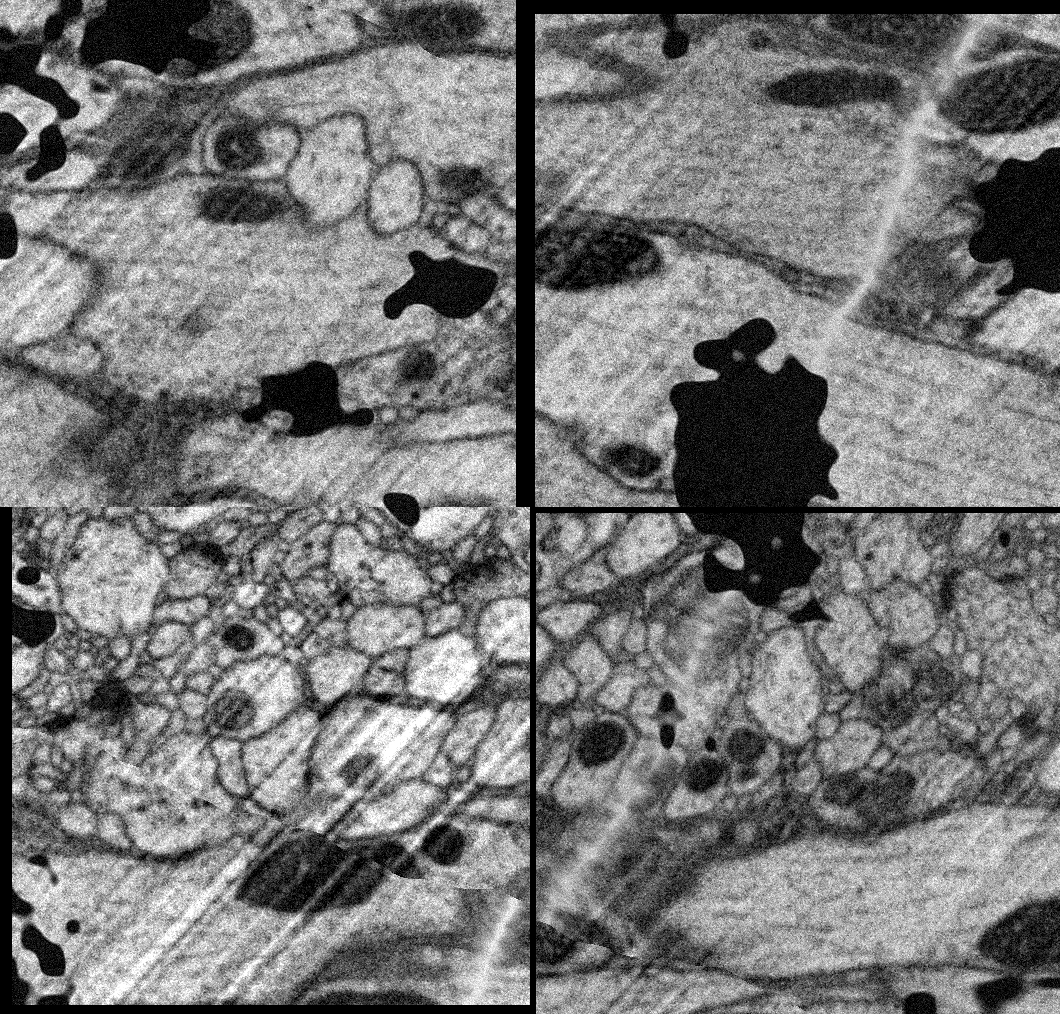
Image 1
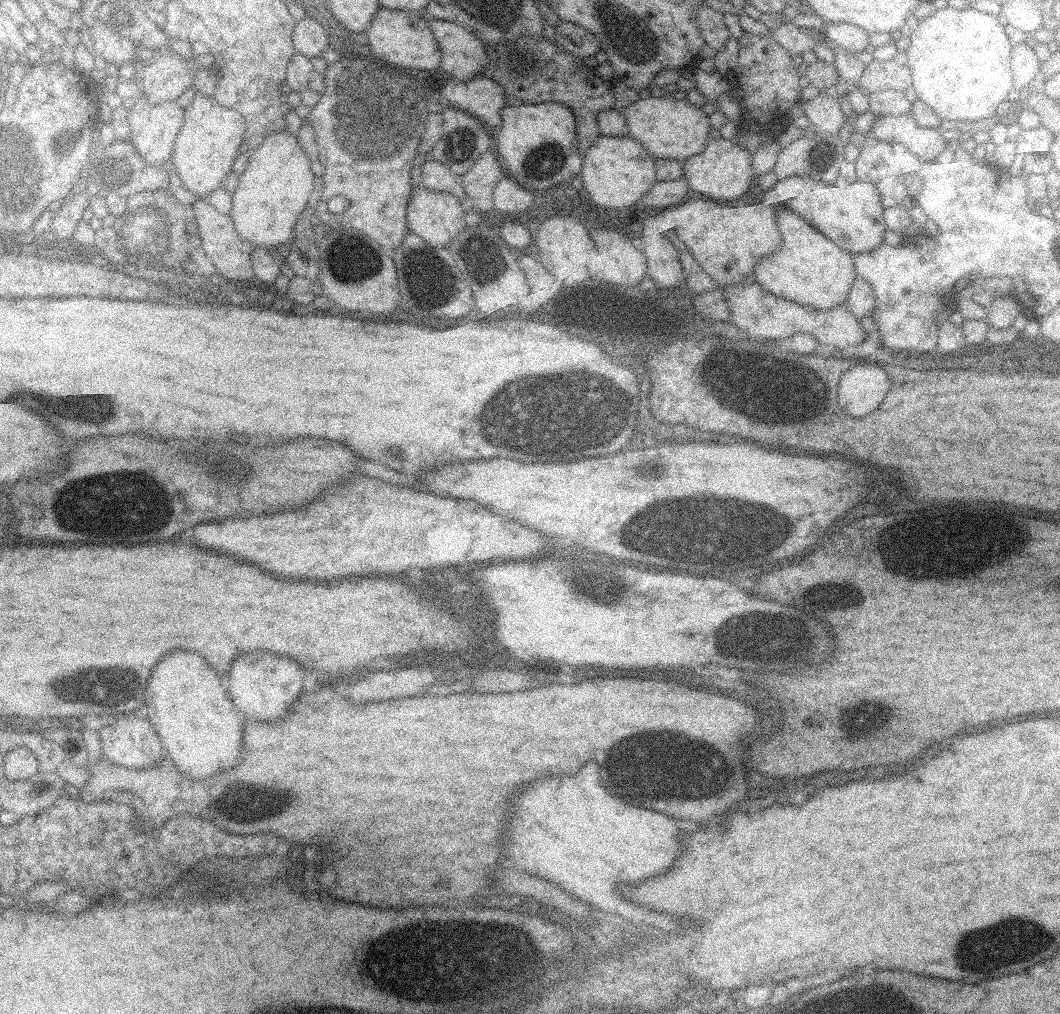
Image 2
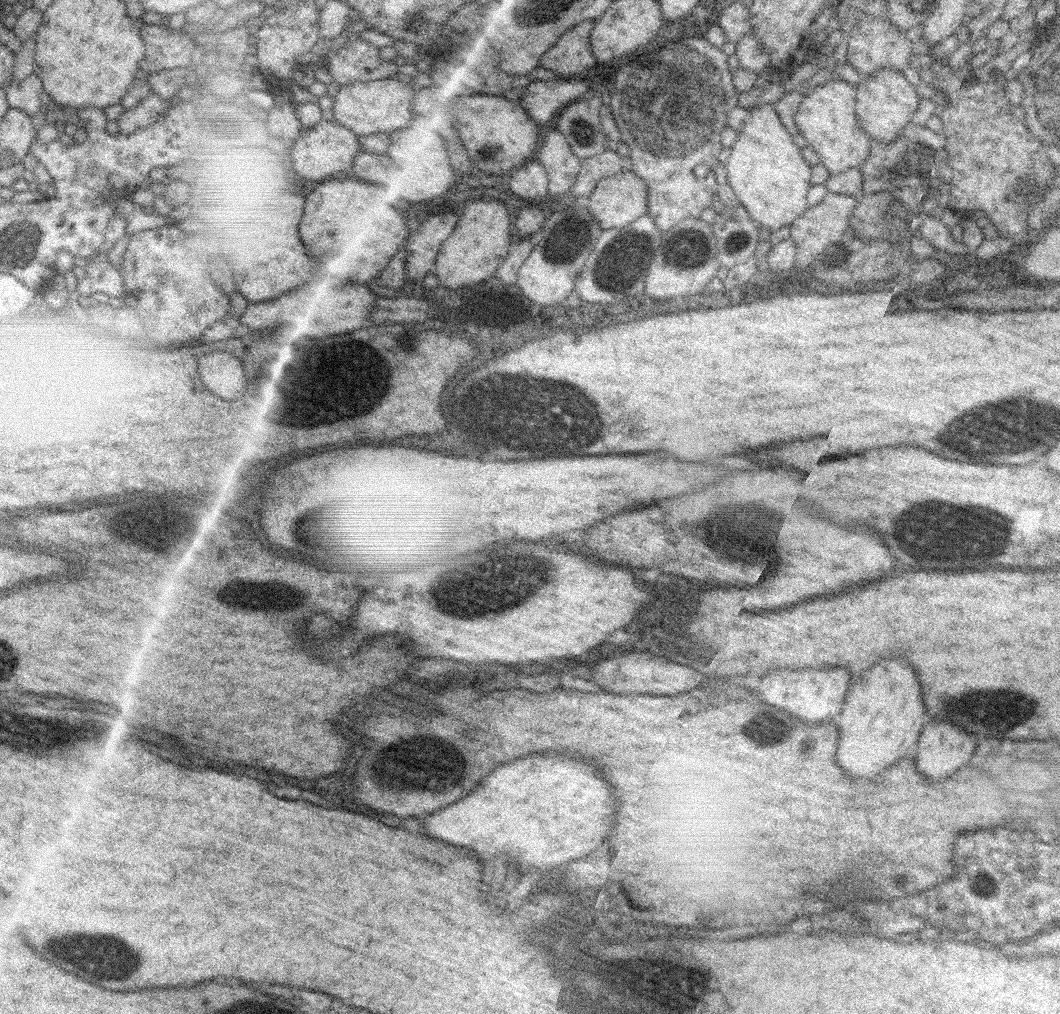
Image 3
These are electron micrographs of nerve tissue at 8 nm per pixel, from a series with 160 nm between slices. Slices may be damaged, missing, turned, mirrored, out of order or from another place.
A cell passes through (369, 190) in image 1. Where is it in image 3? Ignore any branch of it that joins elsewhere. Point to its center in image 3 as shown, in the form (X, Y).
(941, 748)

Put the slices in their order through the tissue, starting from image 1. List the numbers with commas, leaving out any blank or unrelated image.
1, 3, 2

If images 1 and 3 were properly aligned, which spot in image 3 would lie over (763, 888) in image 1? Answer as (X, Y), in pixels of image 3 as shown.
(742, 358)

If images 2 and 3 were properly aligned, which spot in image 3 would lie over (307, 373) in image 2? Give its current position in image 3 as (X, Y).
(769, 373)

